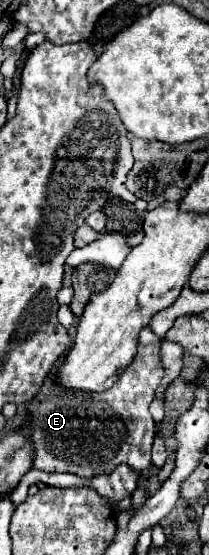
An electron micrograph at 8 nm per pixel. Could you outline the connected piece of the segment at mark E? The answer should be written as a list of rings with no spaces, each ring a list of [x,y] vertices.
[[[144,328],[144,332],[140,332],[140,352],[136,354],[134,364],[120,374],[112,390],[96,396],[68,394],[54,386],[52,378],[64,360],[62,356],[44,380],[46,384],[40,394],[28,404],[26,420],[32,422],[32,440],[36,446],[34,468],[42,472],[68,472],[80,478],[110,474],[120,464],[128,464],[136,474],[150,468],[154,420],[148,406],[164,376],[160,342],[162,340],[150,328]]]

